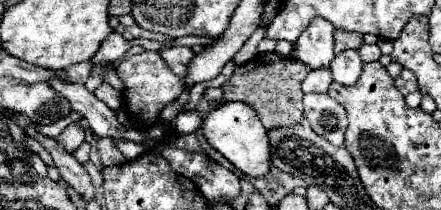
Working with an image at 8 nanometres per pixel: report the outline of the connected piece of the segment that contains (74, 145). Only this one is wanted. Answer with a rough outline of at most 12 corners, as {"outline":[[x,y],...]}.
{"outline":[[72,122],[56,138],[64,152],[74,154],[84,142],[84,128]]}

